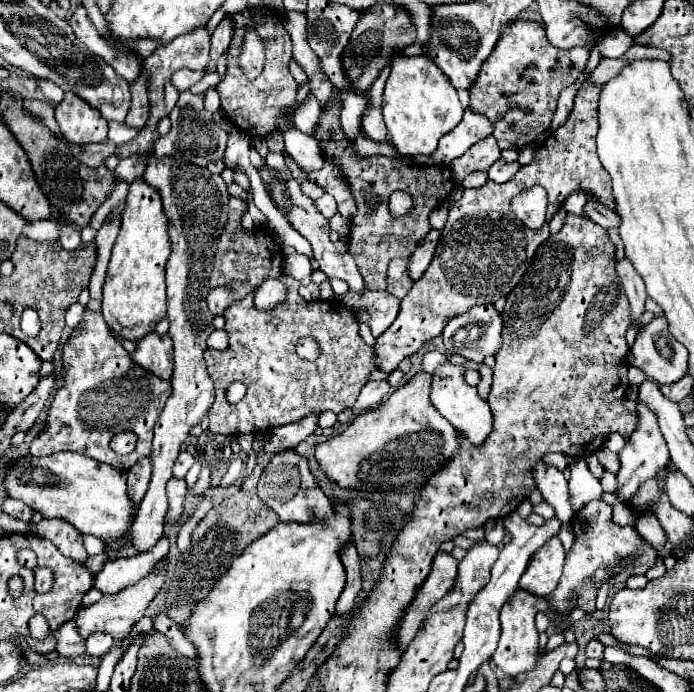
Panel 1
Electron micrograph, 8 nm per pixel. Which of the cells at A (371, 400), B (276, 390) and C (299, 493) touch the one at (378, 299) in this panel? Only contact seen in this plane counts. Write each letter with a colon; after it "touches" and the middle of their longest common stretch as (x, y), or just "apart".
A: apart
B: touches (347, 307)
C: apart

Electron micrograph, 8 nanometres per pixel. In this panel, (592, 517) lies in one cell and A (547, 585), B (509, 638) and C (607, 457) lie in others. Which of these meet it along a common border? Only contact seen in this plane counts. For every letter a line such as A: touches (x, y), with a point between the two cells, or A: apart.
A: touches (560, 576)
B: touches (549, 604)
C: apart

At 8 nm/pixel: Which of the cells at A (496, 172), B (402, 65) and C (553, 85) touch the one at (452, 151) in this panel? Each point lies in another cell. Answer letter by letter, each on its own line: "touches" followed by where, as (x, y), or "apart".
A: apart
B: touches (448, 131)
C: touches (484, 115)

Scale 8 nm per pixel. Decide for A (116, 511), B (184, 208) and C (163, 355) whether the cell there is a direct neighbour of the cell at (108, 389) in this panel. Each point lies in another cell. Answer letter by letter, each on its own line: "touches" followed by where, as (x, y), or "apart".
A: touches (80, 453)
B: touches (158, 416)
C: touches (146, 370)

